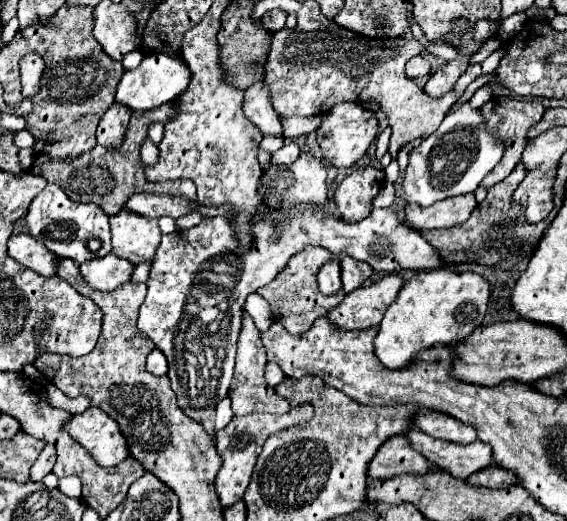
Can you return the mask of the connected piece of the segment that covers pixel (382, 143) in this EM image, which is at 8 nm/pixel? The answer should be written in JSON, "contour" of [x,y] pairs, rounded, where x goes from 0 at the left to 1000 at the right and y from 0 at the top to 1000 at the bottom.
{"contour":[[[688,242],[681,244],[675,253],[667,261],[661,301],[672,309],[675,298],[684,286],[686,269],[690,263],[691,248]]]}

